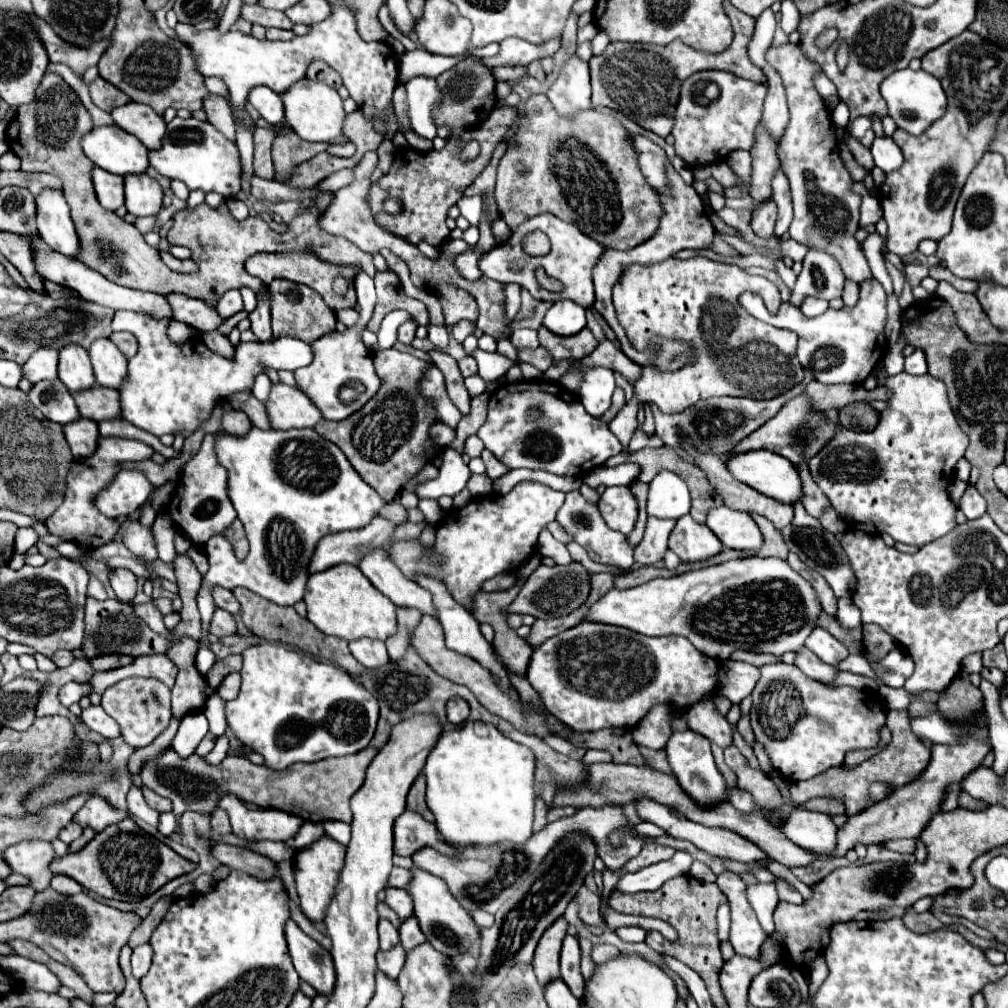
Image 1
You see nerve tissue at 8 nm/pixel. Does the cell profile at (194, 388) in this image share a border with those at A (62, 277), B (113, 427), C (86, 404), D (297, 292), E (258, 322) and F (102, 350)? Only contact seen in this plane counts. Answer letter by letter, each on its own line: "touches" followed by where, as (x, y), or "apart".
A: touches (142, 314)
B: touches (139, 428)
C: touches (119, 403)
D: touches (294, 338)
E: touches (267, 342)
F: touches (125, 374)

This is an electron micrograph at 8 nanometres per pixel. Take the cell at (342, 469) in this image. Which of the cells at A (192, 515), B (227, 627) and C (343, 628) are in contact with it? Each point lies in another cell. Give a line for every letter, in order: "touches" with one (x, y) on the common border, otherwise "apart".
A: touches (226, 474)
B: touches (209, 621)
C: touches (305, 586)

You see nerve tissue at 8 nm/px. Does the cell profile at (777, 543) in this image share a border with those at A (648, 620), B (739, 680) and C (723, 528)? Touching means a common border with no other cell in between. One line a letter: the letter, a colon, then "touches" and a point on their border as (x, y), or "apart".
A: touches (770, 557)
B: apart
C: touches (758, 528)

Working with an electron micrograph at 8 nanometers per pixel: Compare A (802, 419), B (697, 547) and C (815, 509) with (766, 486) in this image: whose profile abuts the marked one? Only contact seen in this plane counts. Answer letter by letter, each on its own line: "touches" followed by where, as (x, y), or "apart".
A: touches (768, 450)
B: apart
C: touches (800, 482)

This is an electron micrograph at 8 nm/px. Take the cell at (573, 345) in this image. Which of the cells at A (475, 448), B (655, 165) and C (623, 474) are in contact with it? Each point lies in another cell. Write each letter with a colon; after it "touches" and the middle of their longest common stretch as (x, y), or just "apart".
A: apart
B: apart
C: apart

